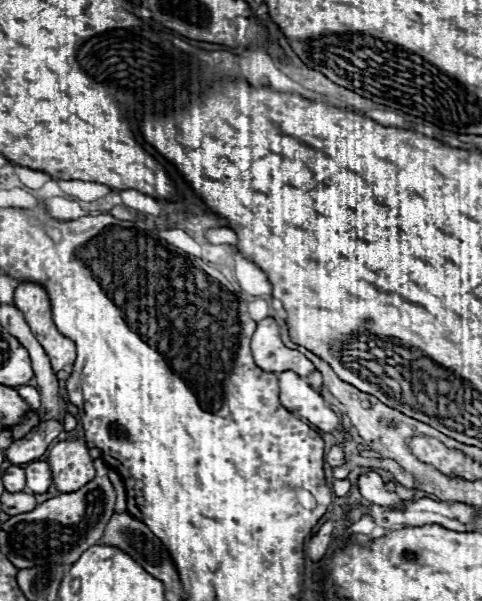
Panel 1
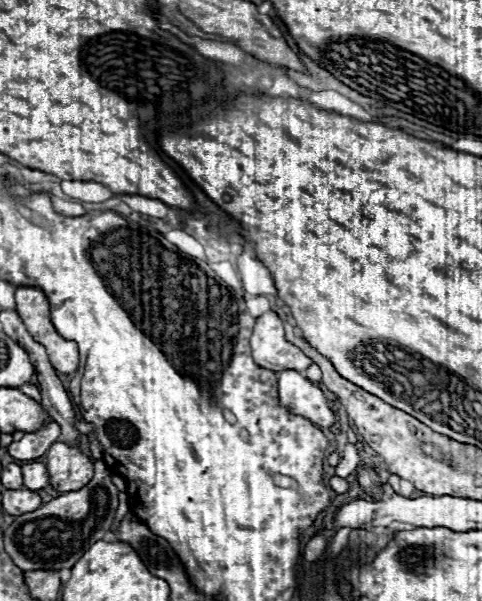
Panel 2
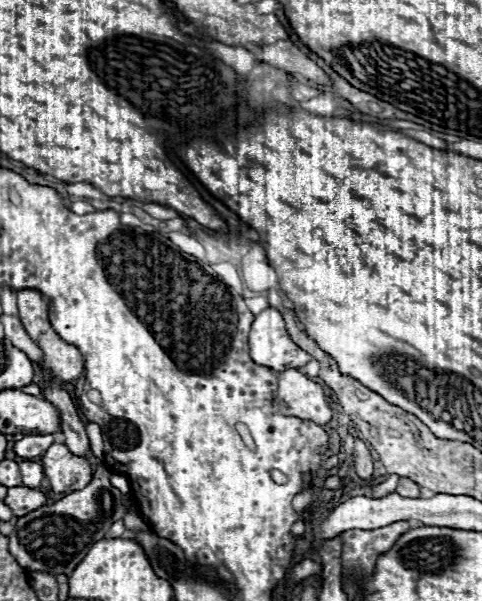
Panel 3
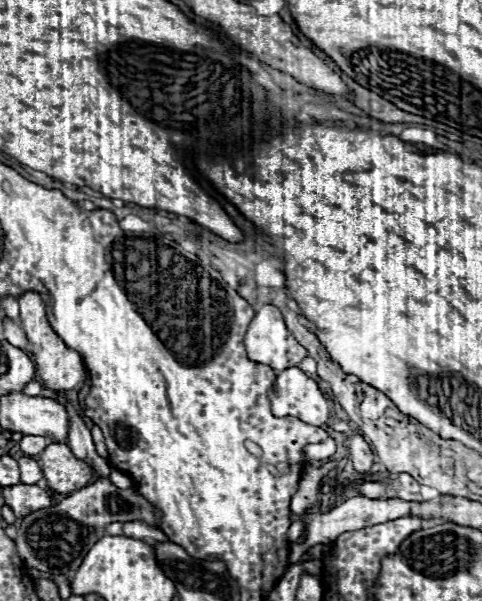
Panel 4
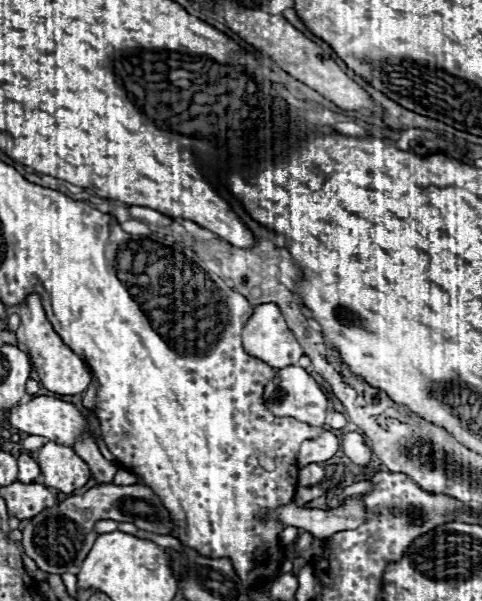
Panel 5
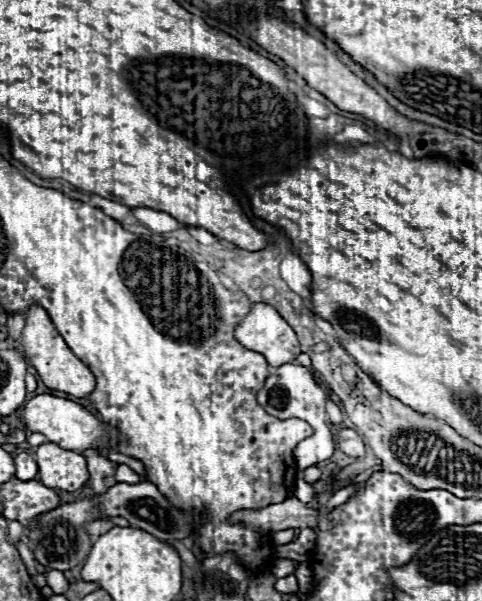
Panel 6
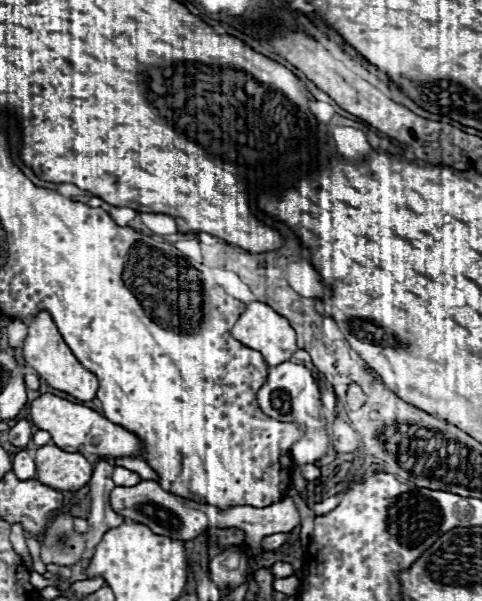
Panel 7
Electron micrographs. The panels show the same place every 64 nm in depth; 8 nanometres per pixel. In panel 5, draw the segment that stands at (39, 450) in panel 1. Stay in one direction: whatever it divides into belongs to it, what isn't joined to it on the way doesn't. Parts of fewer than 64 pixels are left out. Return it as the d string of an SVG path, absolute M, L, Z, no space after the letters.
M26 436L26 438L22 440L24 450L28 450L28 452L36 452L36 450L40 450L46 442L48 442L48 440L42 438L42 436Z

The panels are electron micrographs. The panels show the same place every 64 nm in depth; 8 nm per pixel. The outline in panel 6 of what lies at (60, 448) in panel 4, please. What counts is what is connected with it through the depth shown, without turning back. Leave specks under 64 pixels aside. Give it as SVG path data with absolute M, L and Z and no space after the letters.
M52 442L36 448L38 462L38 478L48 488L74 492L82 488L90 474L86 468L86 458L78 452L64 450Z

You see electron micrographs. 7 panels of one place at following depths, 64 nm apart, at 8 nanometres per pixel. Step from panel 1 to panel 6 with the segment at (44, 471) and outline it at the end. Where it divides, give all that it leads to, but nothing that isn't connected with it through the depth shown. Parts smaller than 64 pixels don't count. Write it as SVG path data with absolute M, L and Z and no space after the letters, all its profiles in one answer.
M22 452L22 454L18 454L16 458L14 458L14 464L16 464L16 478L18 480L34 480L36 478L36 474L38 474L38 466L36 466L36 462L34 462L34 458L30 456L30 454L26 454L26 452Z

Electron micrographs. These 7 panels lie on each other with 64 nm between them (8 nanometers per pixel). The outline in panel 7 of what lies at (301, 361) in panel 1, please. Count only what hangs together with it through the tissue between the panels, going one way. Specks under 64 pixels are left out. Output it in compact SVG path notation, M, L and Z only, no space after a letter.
M250 302L246 304L246 310L240 314L238 322L234 324L232 328L232 336L242 342L244 346L252 348L252 350L258 350L262 352L264 360L270 364L270 366L276 366L280 362L286 362L290 360L292 352L298 350L296 346L296 332L292 330L292 326L288 324L288 320L280 314L276 314L268 304L264 302Z

